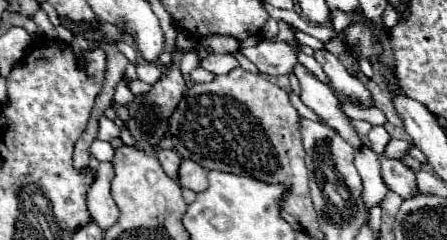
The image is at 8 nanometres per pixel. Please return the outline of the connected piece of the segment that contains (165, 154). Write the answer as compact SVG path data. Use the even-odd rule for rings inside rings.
M159 149L159 151L155 153L155 157L159 159L163 171L165 171L169 177L177 179L177 169L179 169L179 163L181 163L181 155L179 155L177 151L173 151L173 149Z

